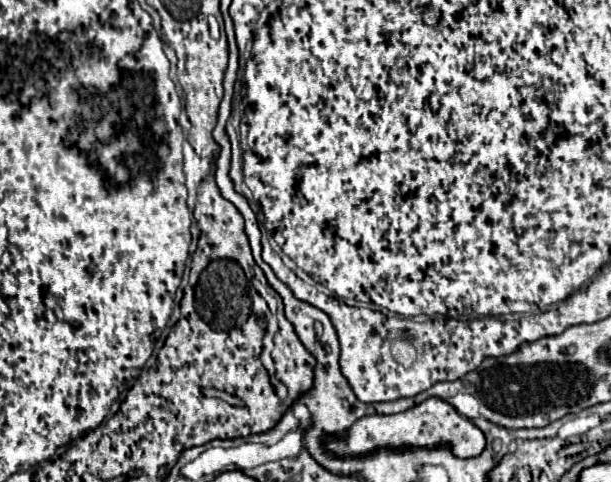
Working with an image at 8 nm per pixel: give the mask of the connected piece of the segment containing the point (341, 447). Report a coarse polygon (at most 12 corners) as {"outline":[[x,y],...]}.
{"outline":[[427,399],[397,415],[367,415],[337,455],[379,447],[451,445],[477,457],[485,435],[447,401]]}

